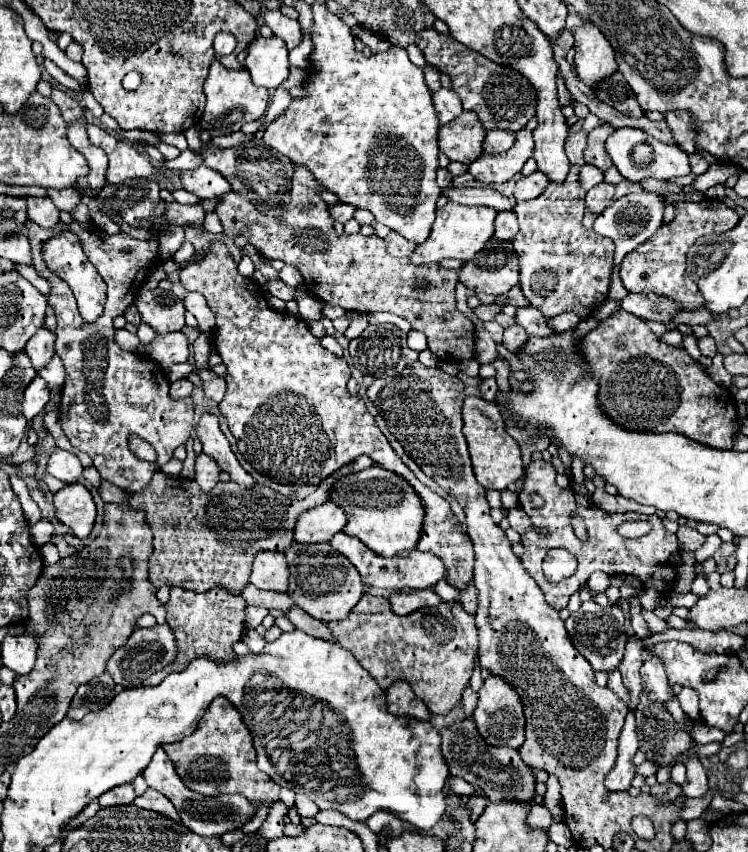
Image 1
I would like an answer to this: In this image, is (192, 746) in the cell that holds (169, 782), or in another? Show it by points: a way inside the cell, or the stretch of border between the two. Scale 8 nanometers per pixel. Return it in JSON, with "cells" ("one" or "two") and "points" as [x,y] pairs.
{"cells":"two","points":[[162,747],[173,762],[179,777],[191,791],[208,796],[225,793],[241,794],[244,798],[252,801]]}

